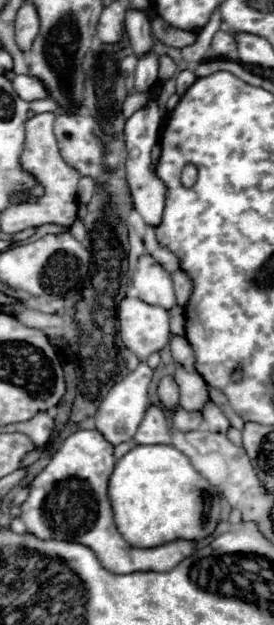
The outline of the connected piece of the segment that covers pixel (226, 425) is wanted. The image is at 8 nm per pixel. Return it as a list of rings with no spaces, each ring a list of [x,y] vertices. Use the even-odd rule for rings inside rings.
[[[210,401],[204,411],[204,429],[212,431],[212,433],[226,433],[230,429],[230,421],[224,417],[224,413]]]

